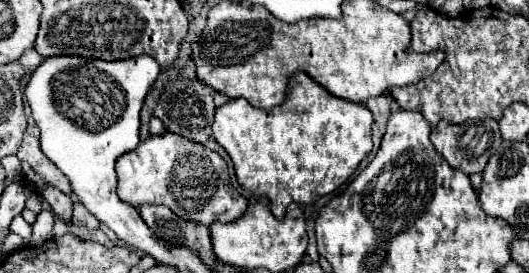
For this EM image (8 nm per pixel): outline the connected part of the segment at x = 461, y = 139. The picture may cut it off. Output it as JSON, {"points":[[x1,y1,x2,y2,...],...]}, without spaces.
{"points":[[483,119,483,121,467,121,461,125,451,125,447,121,439,121,439,125,431,131,431,143,435,149,443,155,443,159,453,167,463,171,465,175,481,173,491,157,491,153,501,145,501,133,495,119]]}

